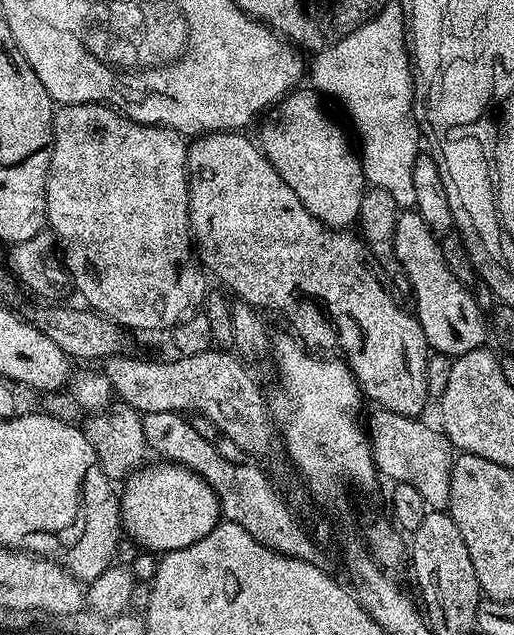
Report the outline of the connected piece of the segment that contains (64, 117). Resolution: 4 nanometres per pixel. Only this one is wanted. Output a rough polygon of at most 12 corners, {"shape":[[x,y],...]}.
{"shape":[[53,112],[47,222],[86,307],[174,329],[204,303],[188,141]]}

